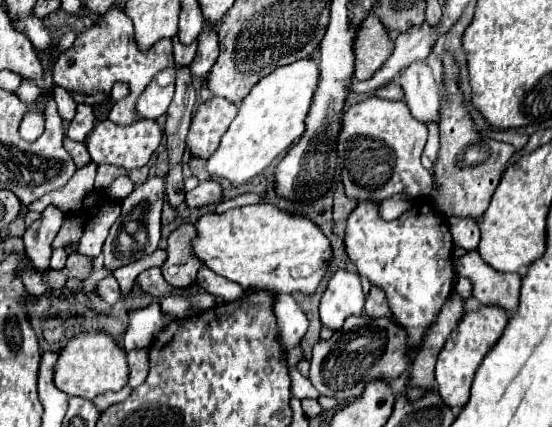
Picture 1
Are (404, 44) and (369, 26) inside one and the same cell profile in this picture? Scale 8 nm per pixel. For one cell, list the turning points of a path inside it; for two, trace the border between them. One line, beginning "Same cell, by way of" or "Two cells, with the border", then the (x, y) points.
Two cells, with the border (353, 80), (366, 81), (377, 72), (377, 69), (381, 68), (381, 65), (387, 61), (393, 52), (393, 39)

